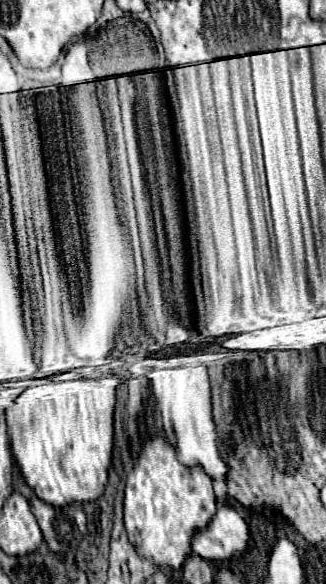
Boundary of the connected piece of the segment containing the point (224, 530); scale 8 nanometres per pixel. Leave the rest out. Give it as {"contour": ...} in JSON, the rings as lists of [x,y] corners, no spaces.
{"contour":[[[220,507],[214,519],[200,529],[192,541],[192,551],[206,561],[228,561],[248,551],[248,523],[232,507]]]}

